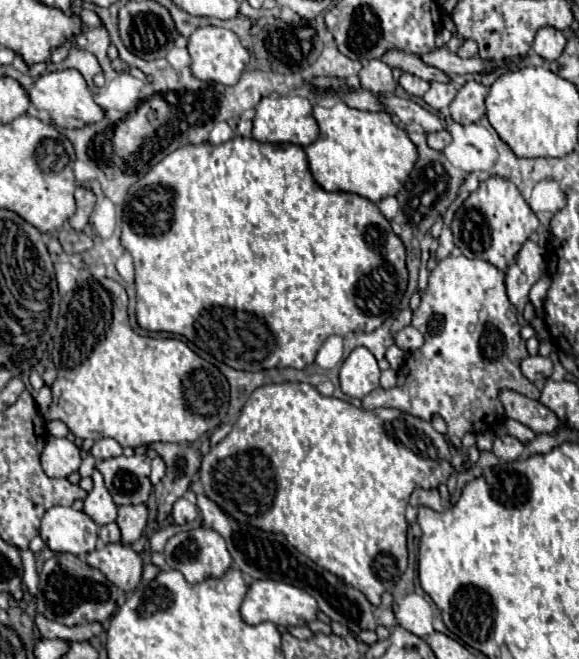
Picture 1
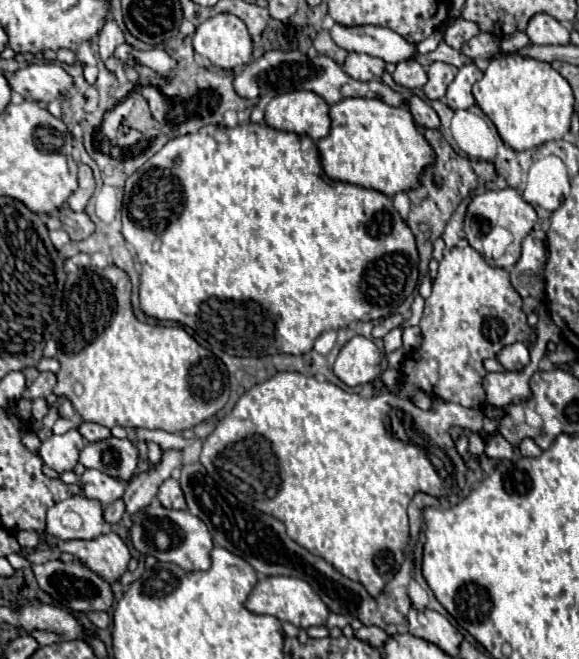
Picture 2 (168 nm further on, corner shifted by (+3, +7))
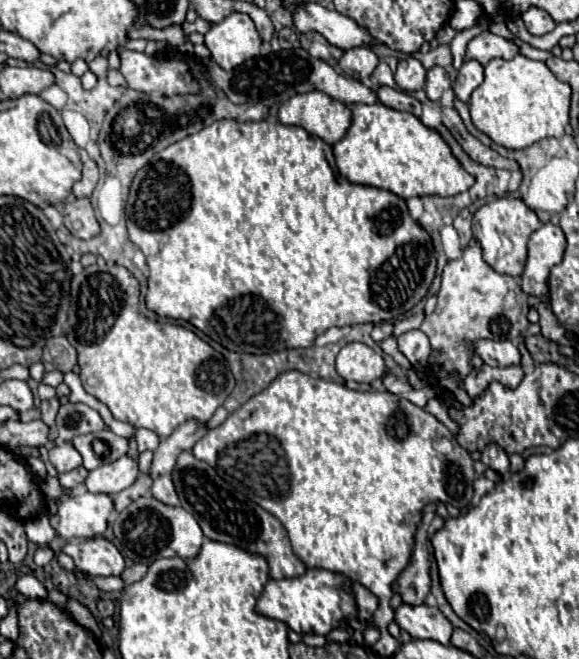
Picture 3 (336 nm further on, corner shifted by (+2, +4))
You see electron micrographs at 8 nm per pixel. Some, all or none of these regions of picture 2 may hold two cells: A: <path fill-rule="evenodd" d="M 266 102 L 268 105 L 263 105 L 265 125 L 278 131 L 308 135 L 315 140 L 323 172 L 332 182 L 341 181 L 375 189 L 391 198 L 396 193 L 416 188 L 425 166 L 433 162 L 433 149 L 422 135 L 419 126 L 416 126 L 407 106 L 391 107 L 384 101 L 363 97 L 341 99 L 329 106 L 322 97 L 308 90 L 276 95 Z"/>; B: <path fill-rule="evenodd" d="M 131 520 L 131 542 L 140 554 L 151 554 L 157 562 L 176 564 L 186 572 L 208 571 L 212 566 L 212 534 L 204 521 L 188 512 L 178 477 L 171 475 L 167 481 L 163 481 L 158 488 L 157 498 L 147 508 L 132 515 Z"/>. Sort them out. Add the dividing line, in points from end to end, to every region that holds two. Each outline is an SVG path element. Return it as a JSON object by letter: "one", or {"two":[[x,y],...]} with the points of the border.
{"A":{"two":[[329,106],[328,115],[330,123],[328,131],[315,140]]},"B":{"two":[[157,497],[166,508],[186,510]]}}

